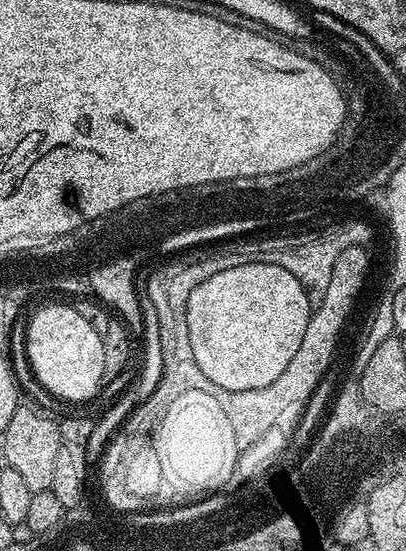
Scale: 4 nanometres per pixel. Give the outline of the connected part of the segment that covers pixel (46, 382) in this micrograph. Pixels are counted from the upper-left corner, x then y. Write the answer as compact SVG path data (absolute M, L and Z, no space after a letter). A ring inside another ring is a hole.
M44 304L34 310L36 312L30 313L31 321L27 324L27 360L40 386L75 404L93 399L99 387L105 384L105 353L101 338L97 338L97 330L87 328L86 322L79 320L78 308L74 312L67 312L51 309L48 304Z

